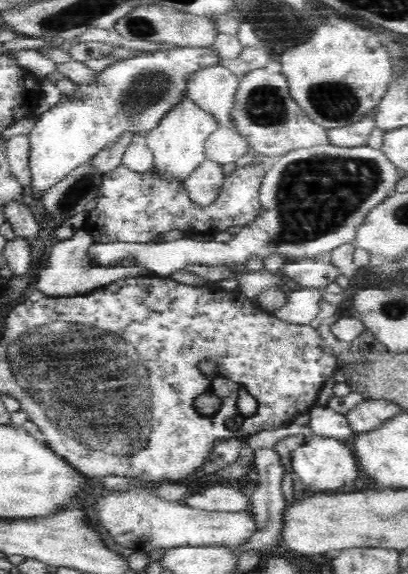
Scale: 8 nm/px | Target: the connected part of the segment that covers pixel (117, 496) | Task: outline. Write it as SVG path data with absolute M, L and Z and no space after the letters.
M142 487L142 489L139 491L130 491L129 493L108 493L97 500L97 505L95 508L97 509L99 521L101 522L102 526L107 528L107 531L112 536L116 544L118 544L118 546L124 546L124 548L132 548L134 551L145 550L146 552L152 552L152 550L156 550L156 548L171 549L172 547L182 546L204 546L204 544L223 544L224 546L238 547L243 545L247 540L250 540L250 538L252 538L252 536L258 532L258 521L251 510L242 512L208 512L205 510L198 510L195 508L190 508L187 504L180 505L180 503L176 501L165 501L164 499L160 499L159 497L156 497L156 495L152 494L148 487Z

